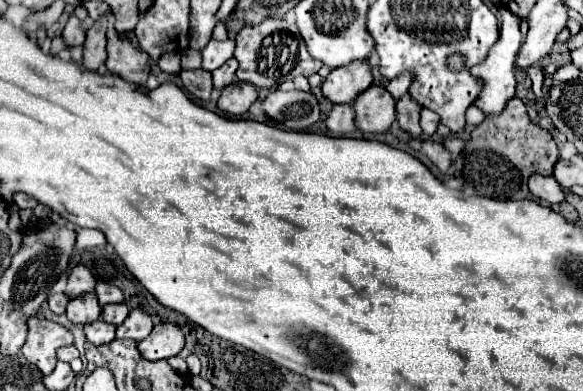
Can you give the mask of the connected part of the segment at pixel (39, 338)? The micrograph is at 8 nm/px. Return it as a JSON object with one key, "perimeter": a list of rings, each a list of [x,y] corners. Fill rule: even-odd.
{"perimeter":[[[37,315],[27,321],[27,329],[27,341],[19,351],[27,361],[37,365],[43,375],[49,375],[57,363],[55,351],[73,344],[74,337],[63,325],[39,319]]]}

